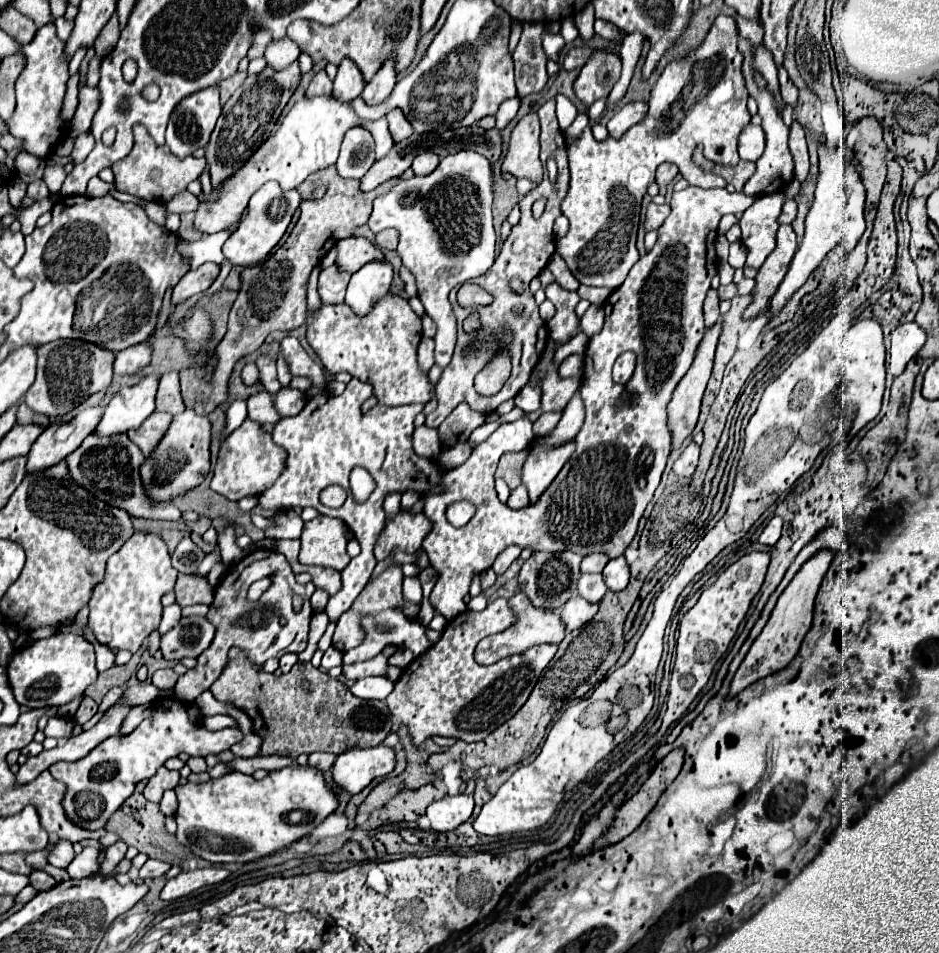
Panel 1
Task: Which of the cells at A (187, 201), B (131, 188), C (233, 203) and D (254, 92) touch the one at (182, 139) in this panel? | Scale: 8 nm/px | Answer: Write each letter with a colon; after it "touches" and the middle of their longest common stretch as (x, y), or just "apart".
A: apart
B: touches (174, 154)
C: apart
D: touches (214, 126)

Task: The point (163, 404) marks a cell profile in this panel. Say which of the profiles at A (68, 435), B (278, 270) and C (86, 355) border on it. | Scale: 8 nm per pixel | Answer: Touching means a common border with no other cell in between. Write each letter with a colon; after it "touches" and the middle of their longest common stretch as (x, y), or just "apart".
A: apart
B: touches (180, 390)
C: apart

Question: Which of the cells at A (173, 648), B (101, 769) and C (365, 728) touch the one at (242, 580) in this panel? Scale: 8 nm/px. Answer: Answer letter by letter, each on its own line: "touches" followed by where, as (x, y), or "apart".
A: touches (213, 637)
B: touches (181, 699)
C: touches (227, 661)

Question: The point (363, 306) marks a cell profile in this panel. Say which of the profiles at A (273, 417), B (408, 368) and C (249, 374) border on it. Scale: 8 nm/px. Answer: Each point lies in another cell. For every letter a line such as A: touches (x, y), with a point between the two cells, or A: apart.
A: apart
B: touches (365, 313)
C: apart

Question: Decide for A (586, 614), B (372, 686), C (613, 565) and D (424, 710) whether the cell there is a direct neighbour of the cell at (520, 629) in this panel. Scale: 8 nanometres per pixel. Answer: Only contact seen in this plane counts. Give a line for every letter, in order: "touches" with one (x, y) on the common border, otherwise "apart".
A: touches (562, 620)
B: apart
C: apart
D: touches (500, 632)

